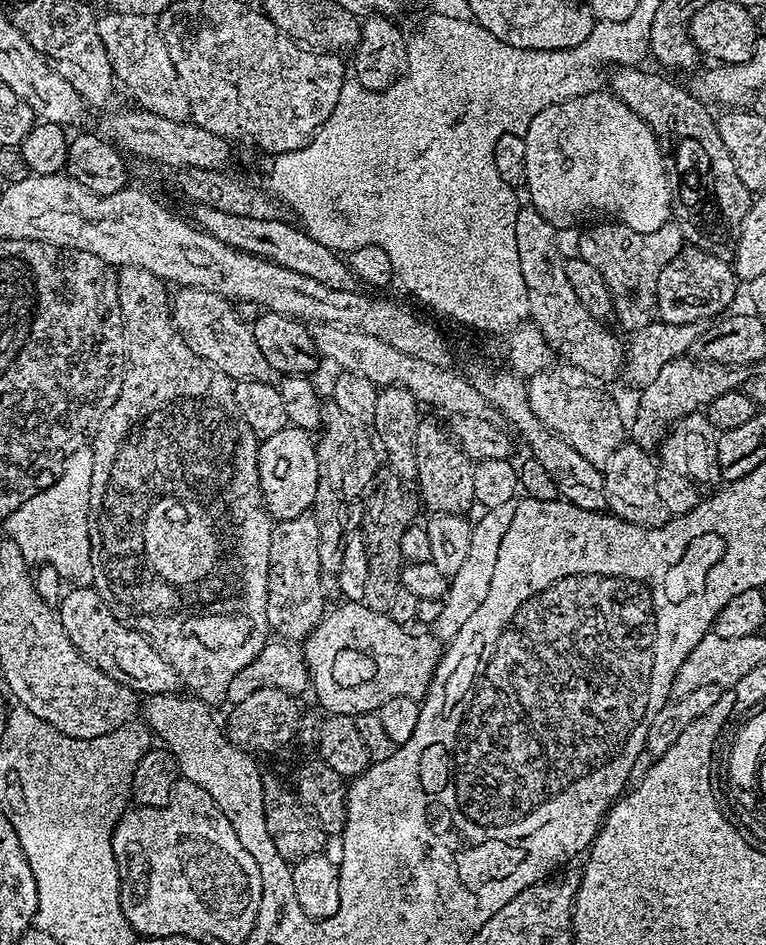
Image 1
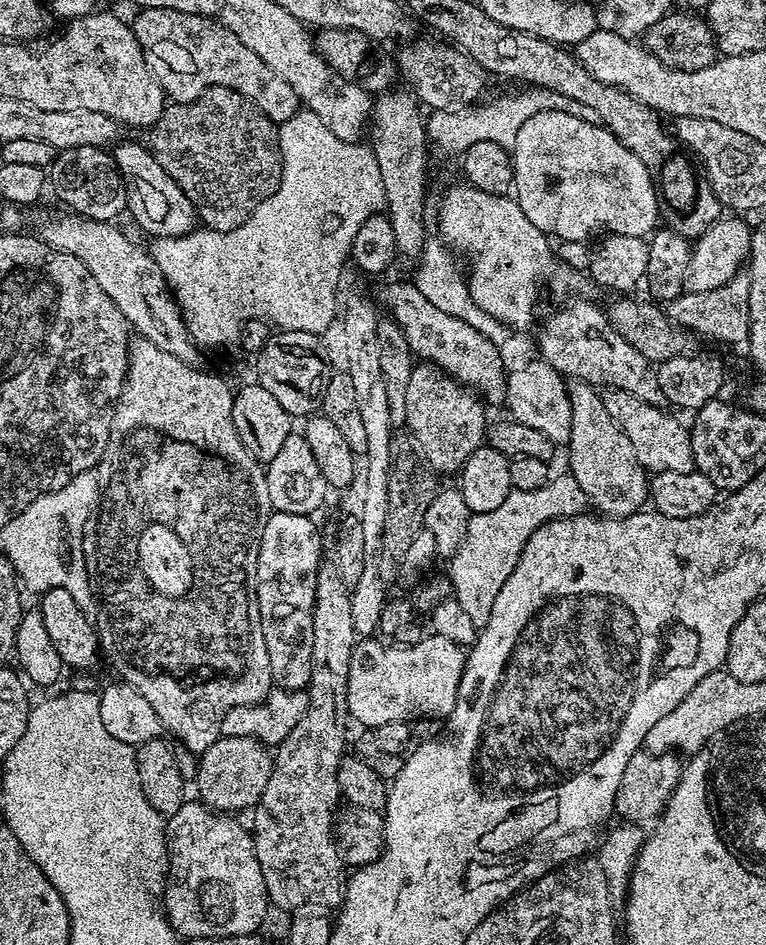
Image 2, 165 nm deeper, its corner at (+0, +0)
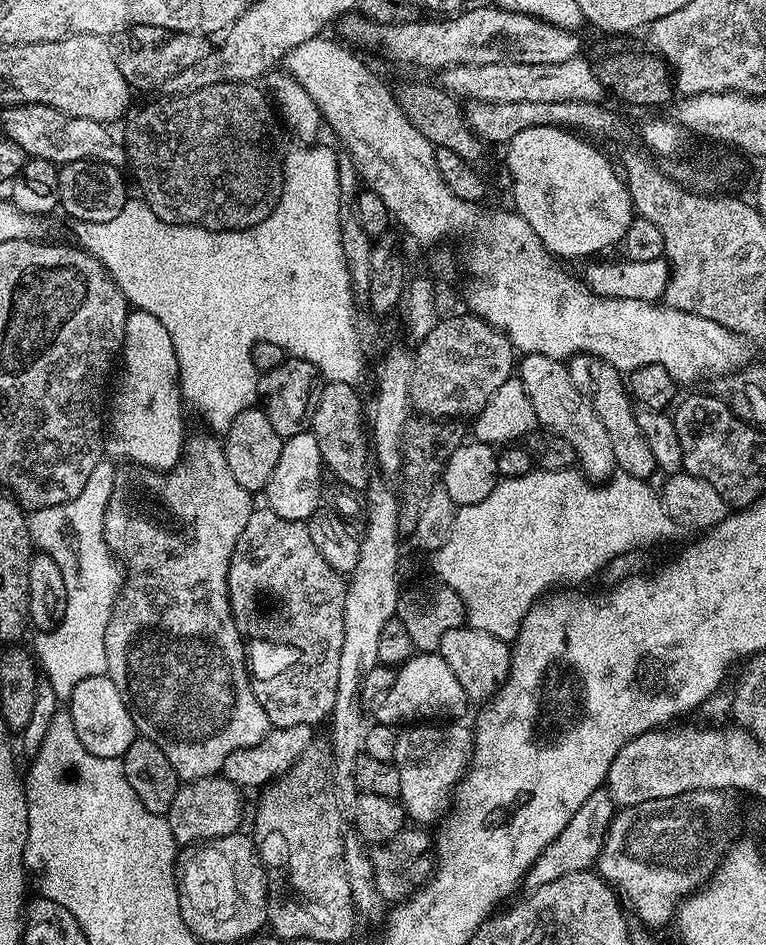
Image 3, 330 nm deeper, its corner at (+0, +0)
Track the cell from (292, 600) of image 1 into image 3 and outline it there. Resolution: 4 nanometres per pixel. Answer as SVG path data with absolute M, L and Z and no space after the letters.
M267 506L257 507L250 514L250 522L246 522L246 530L238 538L234 546L234 554L228 563L228 605L232 607L232 617L236 620L236 628L241 637L246 641L246 663L248 671L253 679L252 689L258 698L258 702L268 712L268 722L272 728L285 728L286 726L302 726L310 724L319 726L327 721L334 710L334 700L338 690L338 658L342 655L342 638L344 637L344 603L346 602L346 590L348 585L341 573L335 572L318 554L310 539L310 530L303 520L287 520L278 514L274 514Z

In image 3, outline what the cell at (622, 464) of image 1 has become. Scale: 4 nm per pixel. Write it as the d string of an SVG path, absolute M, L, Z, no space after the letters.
M524 354L518 360L518 378L524 383L526 394L534 406L537 425L541 429L558 434L574 446L579 471L593 482L604 482L617 471L614 446L610 446L610 434L602 426L602 418L570 382L570 374L565 361L546 358L542 354Z

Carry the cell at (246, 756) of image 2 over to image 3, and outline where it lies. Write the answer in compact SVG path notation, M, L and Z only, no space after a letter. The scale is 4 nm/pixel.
M220 774L210 776L207 780L181 783L178 794L174 794L174 806L170 806L166 817L177 845L196 846L205 840L241 831L240 819L244 816L244 796L245 793L237 784L224 779Z

